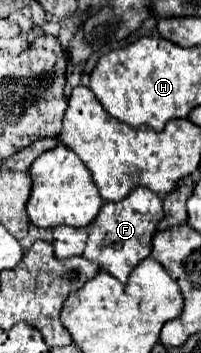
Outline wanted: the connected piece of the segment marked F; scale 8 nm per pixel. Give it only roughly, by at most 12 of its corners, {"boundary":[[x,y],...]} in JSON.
{"boundary":[[138,186],[90,226],[54,226],[54,256],[120,282],[152,252],[158,194]]}

